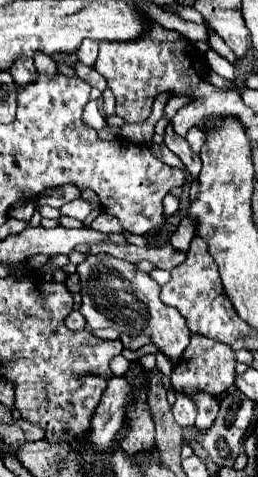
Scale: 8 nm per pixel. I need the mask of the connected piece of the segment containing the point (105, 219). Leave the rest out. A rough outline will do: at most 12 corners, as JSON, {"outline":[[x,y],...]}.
{"outline":[[101,213],[89,227],[101,233],[125,233],[119,221]]}

